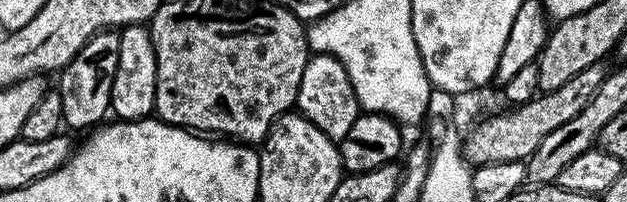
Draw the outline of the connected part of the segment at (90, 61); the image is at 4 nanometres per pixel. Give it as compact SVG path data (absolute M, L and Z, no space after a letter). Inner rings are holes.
M115 29L102 30L83 46L68 66L59 71L58 89L62 96L65 127L73 126L76 130L87 131L101 125L109 117L114 72L118 72L119 39L119 33Z

